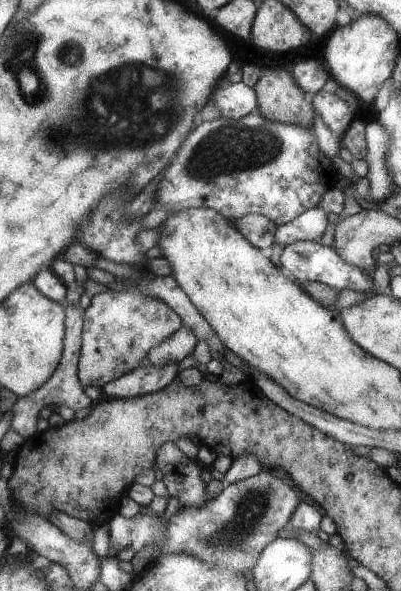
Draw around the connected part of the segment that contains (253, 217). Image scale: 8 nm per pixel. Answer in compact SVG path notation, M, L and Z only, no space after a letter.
M247 214L239 219L232 220L236 228L254 246L259 249L269 249L275 243L275 234L277 226L265 216L259 214Z

